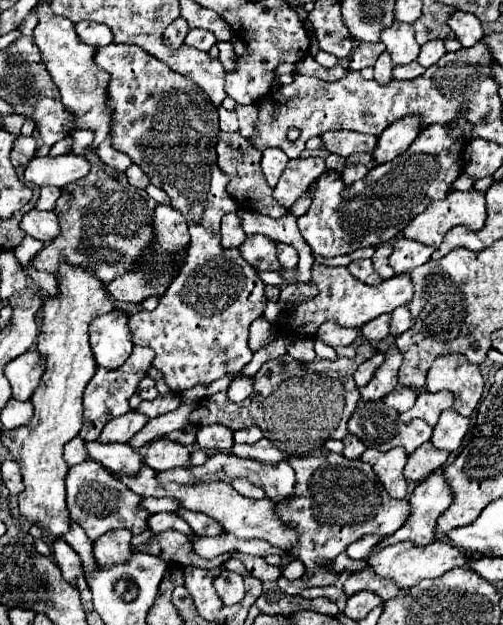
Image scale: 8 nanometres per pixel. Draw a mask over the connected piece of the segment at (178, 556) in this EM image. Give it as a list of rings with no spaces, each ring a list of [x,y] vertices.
[[[166,532],[166,534],[160,534],[158,538],[152,536],[146,544],[140,546],[140,552],[150,552],[156,556],[160,552],[160,556],[164,560],[172,560],[182,566],[200,566],[200,568],[208,568],[208,570],[220,566],[222,562],[226,562],[230,558],[230,554],[226,554],[226,556],[216,556],[214,560],[204,560],[204,558],[200,560],[190,552],[190,542],[186,540],[186,536],[182,536],[178,532]]]

